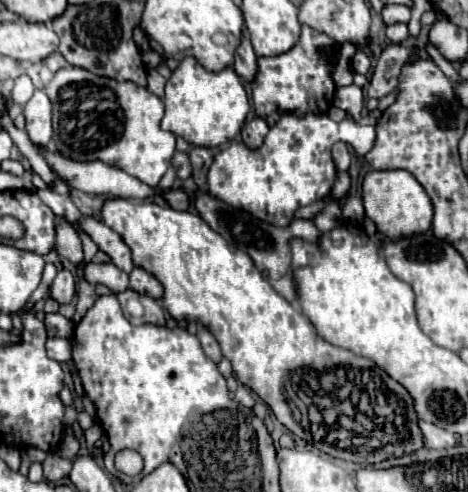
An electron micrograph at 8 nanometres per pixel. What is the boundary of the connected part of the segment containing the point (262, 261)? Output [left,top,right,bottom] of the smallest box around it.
[194,190,320,300]

